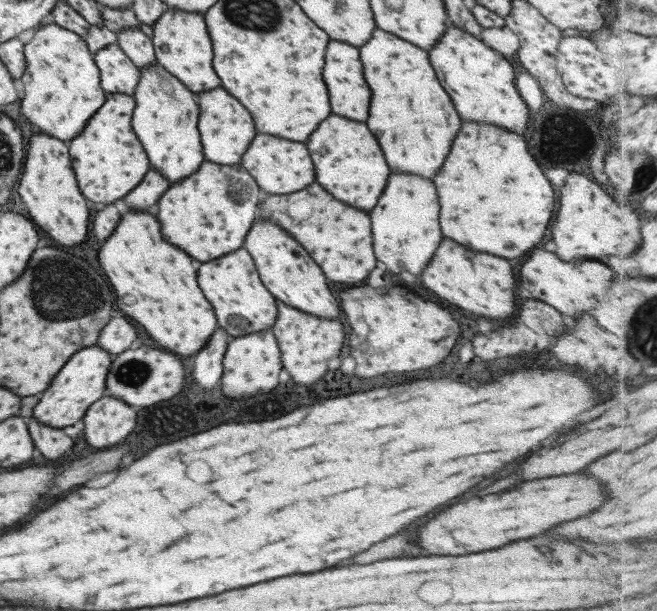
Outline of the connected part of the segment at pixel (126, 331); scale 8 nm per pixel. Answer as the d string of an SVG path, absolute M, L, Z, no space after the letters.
M111 318L97 336L97 346L111 356L120 354L124 350L133 348L138 342L135 340L135 330L127 324L125 318Z

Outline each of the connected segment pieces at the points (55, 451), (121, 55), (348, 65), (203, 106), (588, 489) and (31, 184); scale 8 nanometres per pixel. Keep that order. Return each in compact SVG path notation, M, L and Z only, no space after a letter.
M29 418L29 422L27 422L27 430L29 430L29 436L33 440L33 446L47 460L63 458L63 454L73 446L71 438L67 438L61 430L47 428L47 426L39 424L39 422L35 422L33 418Z
M116 42L94 52L93 62L98 68L100 87L105 93L132 96L140 72Z
M328 39L327 50L325 50L325 66L323 66L323 82L327 84L329 104L331 104L333 114L355 120L355 122L365 122L370 92L363 80L362 64L357 47Z
M221 88L196 93L195 100L198 104L196 128L200 134L204 160L223 166L239 166L241 154L255 136L255 128L249 118L249 112Z
M569 474L559 478L541 478L523 482L513 490L487 494L481 498L469 498L467 502L453 504L445 512L439 512L429 522L417 528L415 544L421 556L463 556L481 550L493 550L513 540L525 540L533 534L553 528L559 522L573 520L589 514L603 502L601 488L585 474Z
M34 129L25 150L22 168L17 194L27 208L31 222L39 226L39 230L43 230L59 248L73 248L81 244L87 236L89 208L77 190L75 176L69 166L67 146L51 136L35 134Z

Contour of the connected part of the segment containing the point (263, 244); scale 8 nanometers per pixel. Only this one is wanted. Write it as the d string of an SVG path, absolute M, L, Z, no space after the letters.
M258 218L249 227L242 246L250 254L261 284L277 301L319 318L338 318L337 300L329 291L321 270L289 234L281 232L281 226Z

